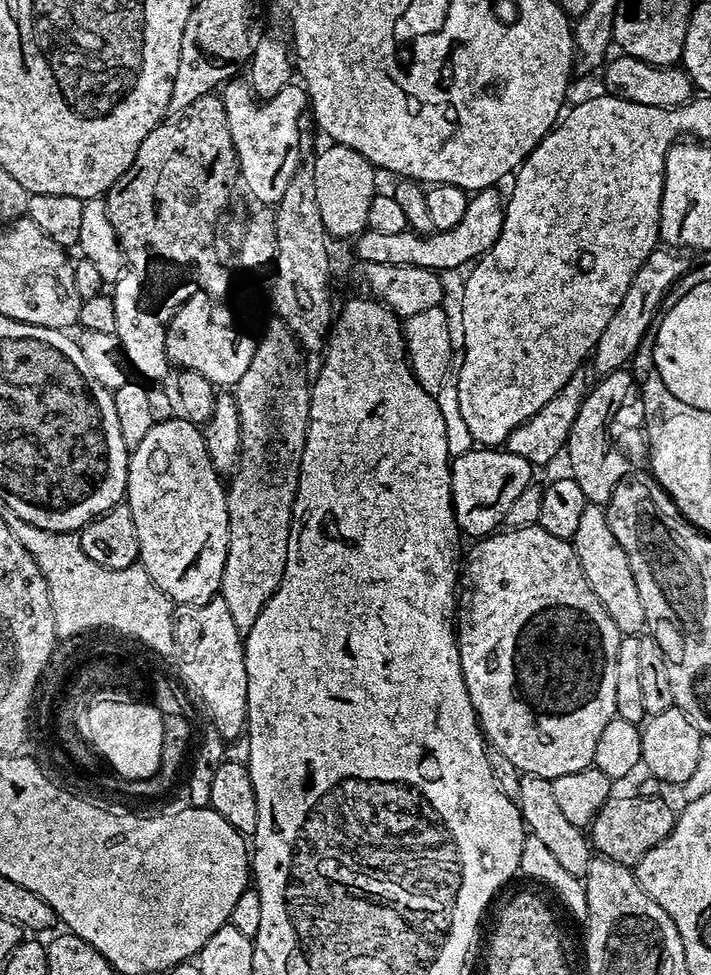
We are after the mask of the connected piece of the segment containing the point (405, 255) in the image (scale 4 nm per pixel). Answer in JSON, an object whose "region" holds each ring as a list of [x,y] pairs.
{"region":[[[483,188],[475,193],[468,201],[462,222],[445,232],[433,230],[425,234],[409,230],[402,234],[378,234],[365,230],[355,237],[355,259],[360,262],[383,262],[390,266],[422,266],[441,274],[447,274],[451,268],[460,268],[463,264],[471,265],[492,249],[502,230],[506,200],[498,193],[496,188]]]}

